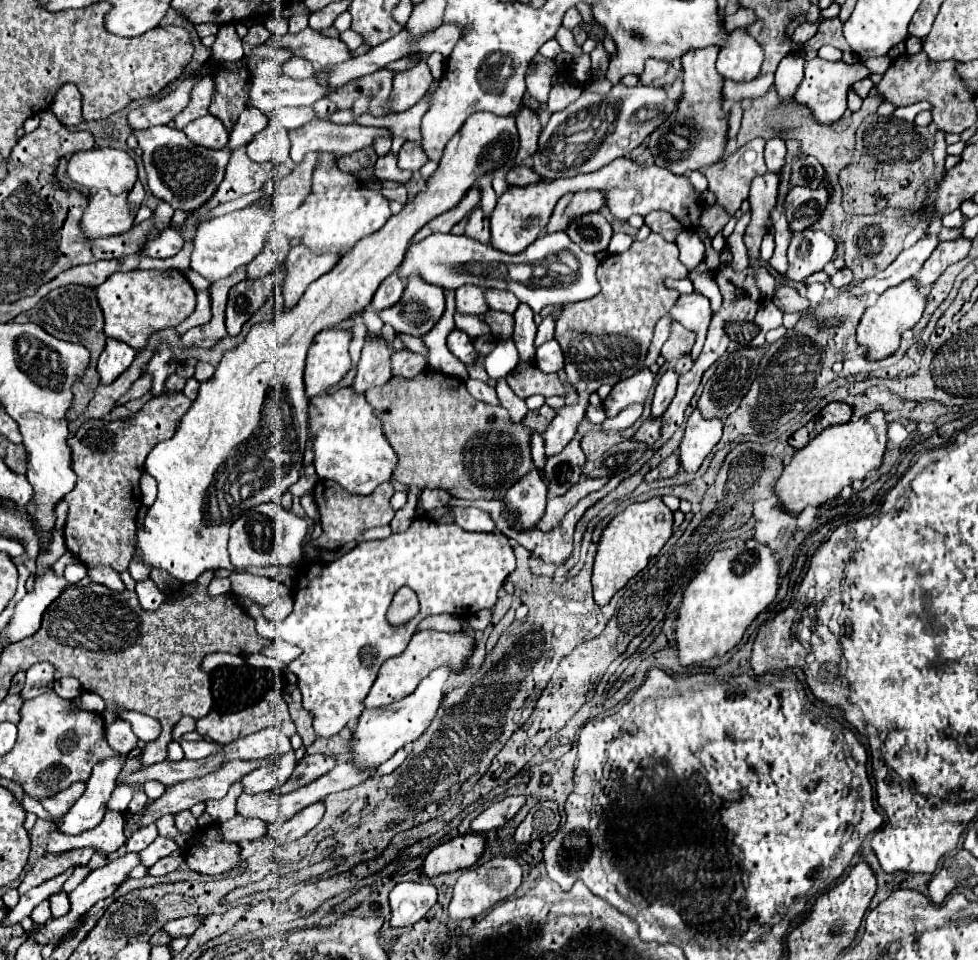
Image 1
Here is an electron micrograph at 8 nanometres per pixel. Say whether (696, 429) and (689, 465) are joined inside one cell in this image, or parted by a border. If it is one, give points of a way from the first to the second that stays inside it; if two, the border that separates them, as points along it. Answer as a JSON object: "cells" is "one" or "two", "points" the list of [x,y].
{"cells":"one","points":[[689,447]]}

